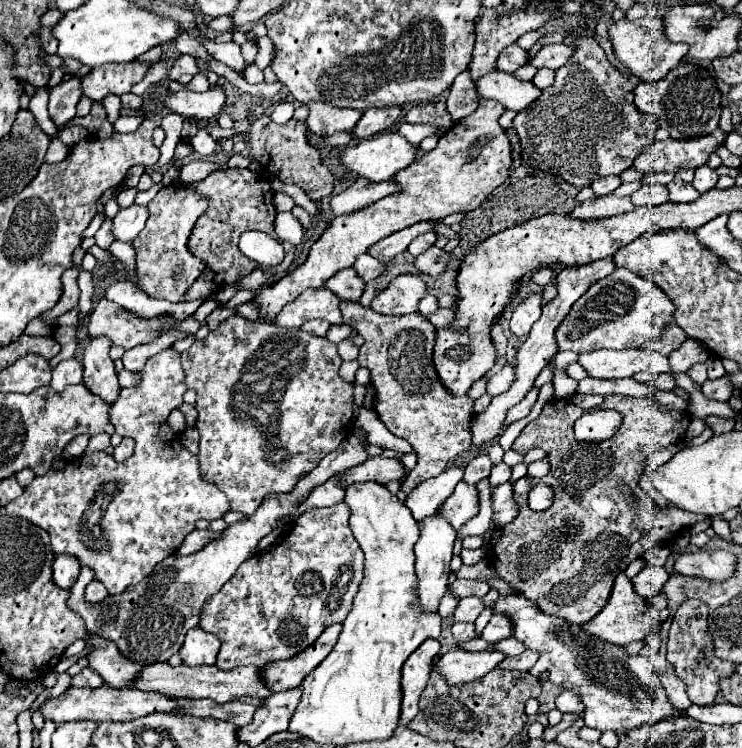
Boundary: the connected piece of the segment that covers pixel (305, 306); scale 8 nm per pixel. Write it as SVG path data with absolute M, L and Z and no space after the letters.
M328 288L306 290L294 302L286 304L280 310L280 314L274 318L274 324L284 328L300 328L304 322L314 318L328 320L330 324L342 324L342 314L338 304L340 298Z

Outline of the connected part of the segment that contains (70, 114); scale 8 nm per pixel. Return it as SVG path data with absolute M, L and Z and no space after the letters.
M70 78L66 82L60 82L50 90L48 96L48 114L56 126L66 124L76 116L76 104L82 96L80 78Z

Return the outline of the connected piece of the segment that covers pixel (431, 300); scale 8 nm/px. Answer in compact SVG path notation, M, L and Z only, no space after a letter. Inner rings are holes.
M427 294L426 296L424 296L420 302L419 302L419 306L418 306L418 311L424 315L424 316L428 316L432 313L434 313L436 310L438 310L440 307L438 305L438 301L436 299L436 297Z

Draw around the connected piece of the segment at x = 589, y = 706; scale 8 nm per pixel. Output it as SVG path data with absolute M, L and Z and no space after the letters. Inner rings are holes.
M512 594L508 598L500 596L494 604L494 612L508 614L514 622L514 638L540 654L540 666L530 670L534 678L544 676L564 690L580 696L586 708L584 722L588 728L596 728L600 732L632 730L642 724L658 724L658 720L666 720L666 716L676 716L680 712L670 704L650 658L630 656L616 644L596 640L596 636L590 636L584 628L570 624L560 616L544 614L522 594Z

